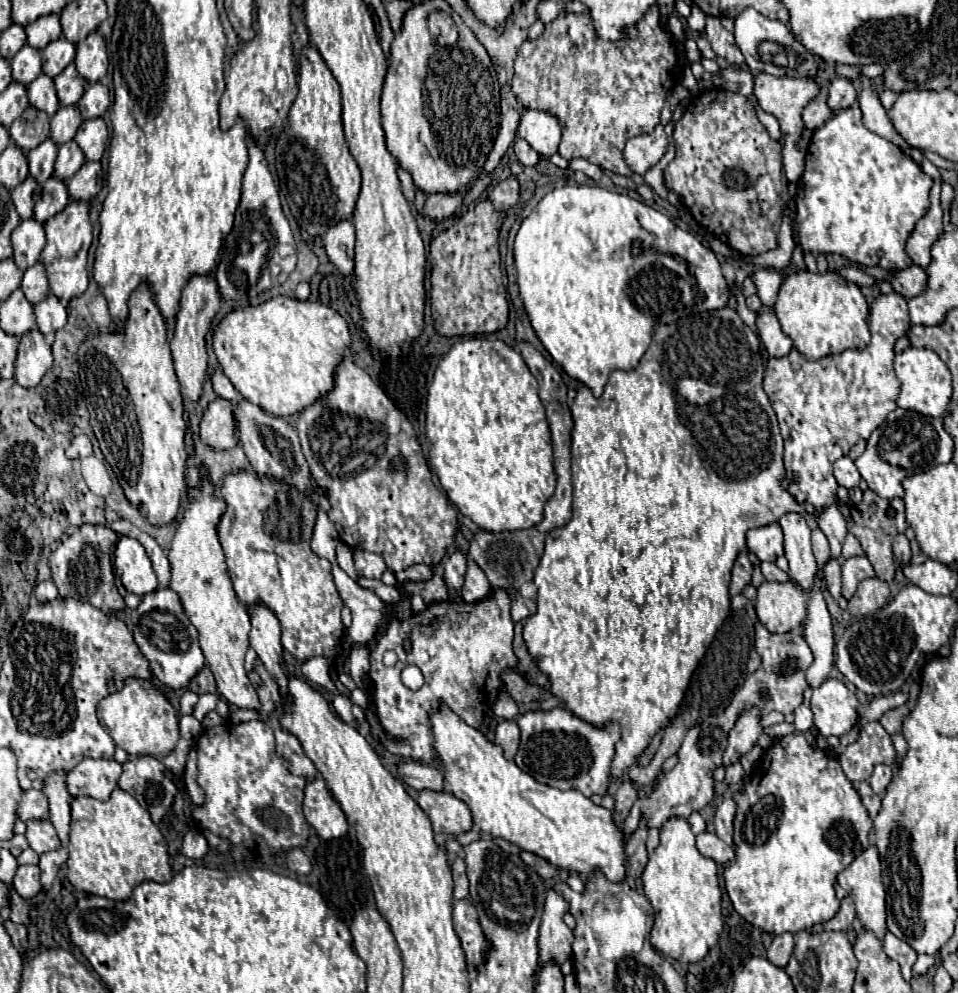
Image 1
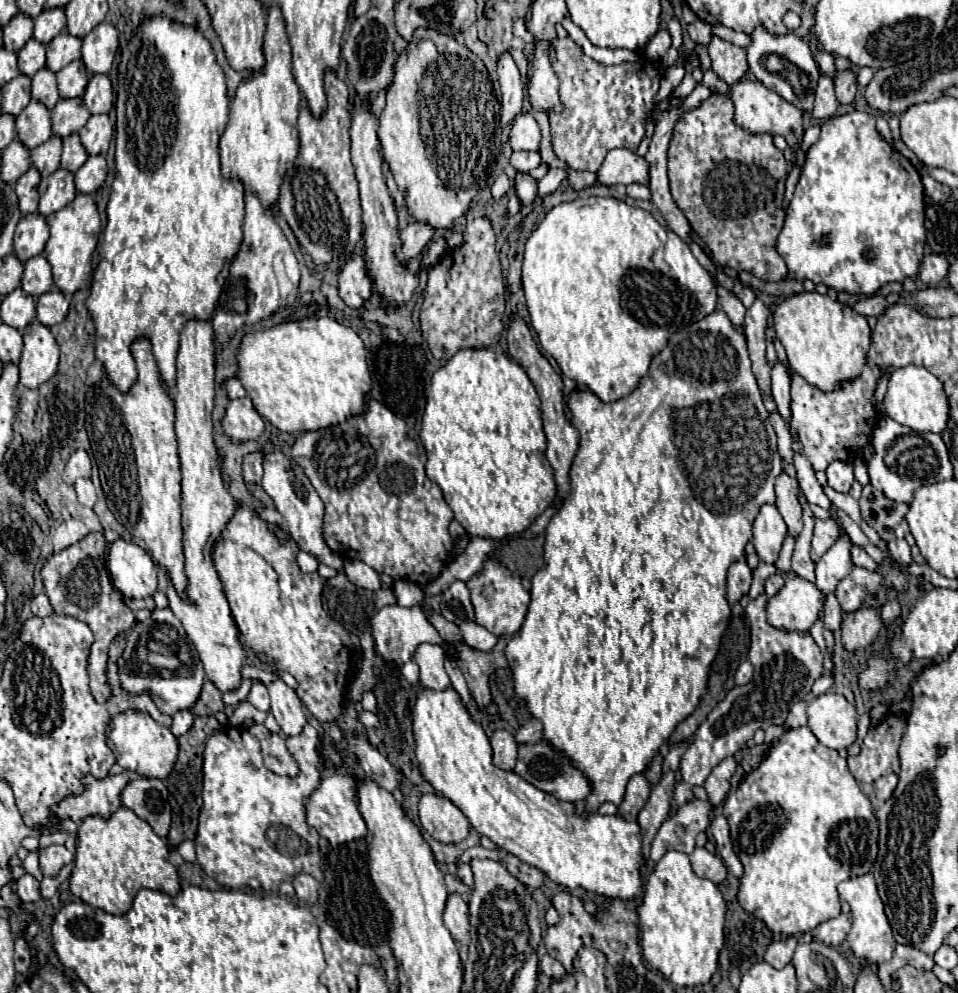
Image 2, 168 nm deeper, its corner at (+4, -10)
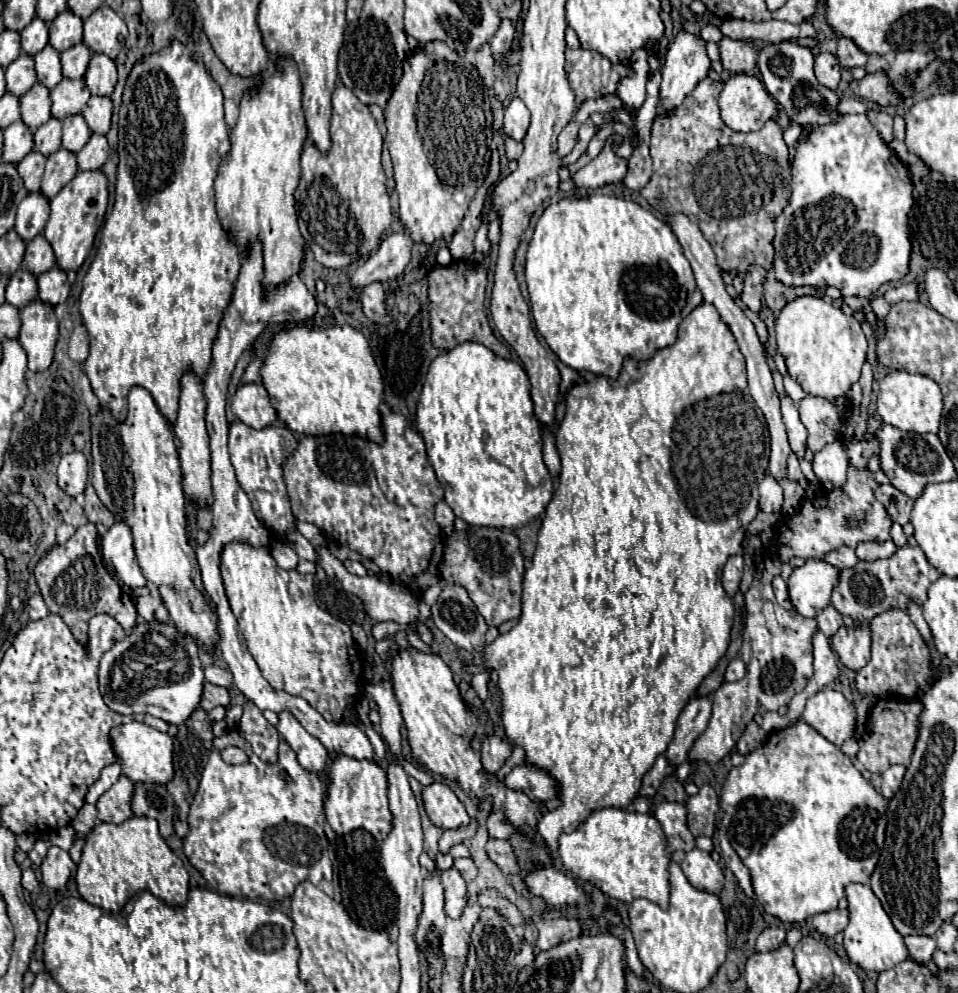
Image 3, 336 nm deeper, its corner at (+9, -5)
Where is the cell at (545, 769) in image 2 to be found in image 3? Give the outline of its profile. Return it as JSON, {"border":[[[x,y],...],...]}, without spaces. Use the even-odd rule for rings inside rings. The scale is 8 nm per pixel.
{"border":[[[528,764],[516,766],[504,778],[504,786],[510,788],[510,790],[524,792],[534,802],[546,802],[546,800],[552,800],[552,798],[558,796],[556,782],[546,772],[532,768]]]}

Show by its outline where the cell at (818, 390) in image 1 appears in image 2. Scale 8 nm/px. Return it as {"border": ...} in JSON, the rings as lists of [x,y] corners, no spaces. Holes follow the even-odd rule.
{"border":[[[865,365],[863,373],[853,381],[841,381],[833,391],[821,391],[809,385],[801,375],[791,375],[791,429],[795,431],[801,453],[811,463],[813,471],[825,471],[833,461],[853,461],[859,449],[869,445],[879,409],[873,403],[873,393],[881,379],[877,365]]]}

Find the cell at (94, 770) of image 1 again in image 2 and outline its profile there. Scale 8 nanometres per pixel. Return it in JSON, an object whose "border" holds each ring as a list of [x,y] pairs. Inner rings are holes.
{"border":[[[129,773],[107,775],[97,779],[93,775],[85,775],[81,779],[83,793],[67,795],[63,801],[51,807],[51,815],[59,819],[81,821],[85,815],[101,815],[109,817],[117,807],[121,807],[121,791],[129,781]]]}

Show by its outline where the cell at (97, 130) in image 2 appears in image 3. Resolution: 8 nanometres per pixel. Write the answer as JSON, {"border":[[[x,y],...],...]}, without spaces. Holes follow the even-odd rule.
{"border":[[[92,96],[82,114],[84,114],[92,132],[108,134],[110,120],[112,120],[112,100],[110,100],[110,96]]]}

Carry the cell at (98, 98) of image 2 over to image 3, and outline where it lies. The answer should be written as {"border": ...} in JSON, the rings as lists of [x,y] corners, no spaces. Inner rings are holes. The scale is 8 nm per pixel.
{"border":[[[96,52],[90,60],[90,64],[88,64],[84,80],[86,80],[86,86],[90,88],[92,94],[110,96],[114,92],[114,86],[116,86],[116,80],[118,80],[114,60],[108,58],[106,54]]]}

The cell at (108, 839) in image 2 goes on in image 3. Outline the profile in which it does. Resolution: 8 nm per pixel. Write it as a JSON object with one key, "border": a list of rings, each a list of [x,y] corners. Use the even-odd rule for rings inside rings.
{"border":[[[132,816],[122,824],[98,824],[86,838],[82,860],[76,870],[80,896],[108,912],[120,912],[140,890],[152,892],[164,904],[176,908],[188,900],[188,872],[182,860],[168,848],[152,818]]]}

